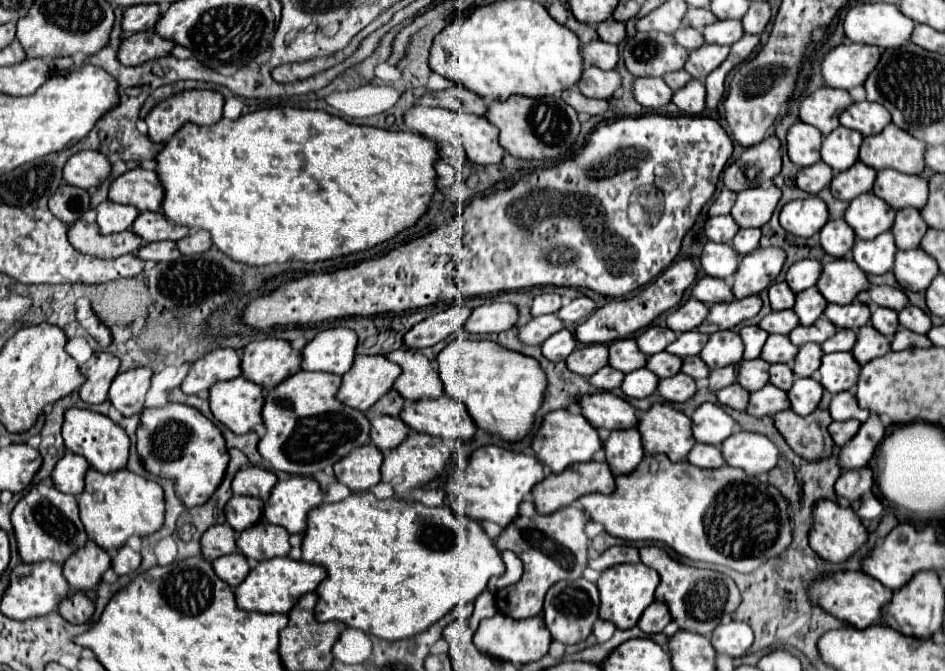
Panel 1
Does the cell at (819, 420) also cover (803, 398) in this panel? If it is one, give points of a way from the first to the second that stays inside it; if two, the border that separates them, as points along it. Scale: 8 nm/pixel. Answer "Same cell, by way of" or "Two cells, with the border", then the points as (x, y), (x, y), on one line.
Two cells, with the border (791, 408), (792, 411), (794, 411), (794, 413), (797, 413), (802, 417), (810, 416), (818, 408)

